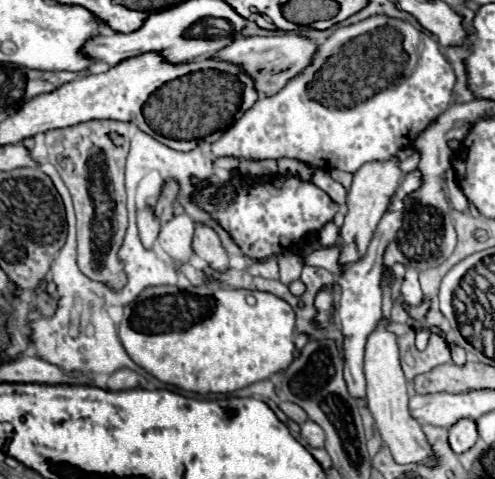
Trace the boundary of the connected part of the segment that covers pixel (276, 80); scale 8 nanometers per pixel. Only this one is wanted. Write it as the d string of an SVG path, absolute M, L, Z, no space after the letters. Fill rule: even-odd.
M278 33L272 37L246 37L246 39L238 37L216 57L240 65L254 79L258 91L262 91L264 95L274 95L288 83L288 79L292 79L312 61L314 51L316 51L316 43L312 39L306 39L296 33Z

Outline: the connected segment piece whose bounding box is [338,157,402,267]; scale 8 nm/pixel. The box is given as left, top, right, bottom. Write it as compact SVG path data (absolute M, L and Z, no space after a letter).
M392 157L390 161L374 161L374 163L366 163L360 171L354 173L354 181L352 187L348 191L348 203L346 203L346 217L344 217L344 225L340 229L340 237L342 237L342 245L340 245L340 265L348 267L356 261L360 261L368 249L368 243L374 235L374 229L378 225L378 221L382 219L382 215L388 209L388 203L392 199L392 195L398 189L398 183L402 179L400 167L398 167L398 159Z

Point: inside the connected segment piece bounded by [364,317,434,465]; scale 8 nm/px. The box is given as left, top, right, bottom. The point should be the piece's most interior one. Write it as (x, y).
(387, 398)

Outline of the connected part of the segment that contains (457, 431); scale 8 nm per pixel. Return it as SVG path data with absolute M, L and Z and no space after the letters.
M460 419L458 423L454 423L450 427L448 443L450 443L454 453L468 451L476 443L476 439L478 439L478 429L476 429L476 423L472 419Z

